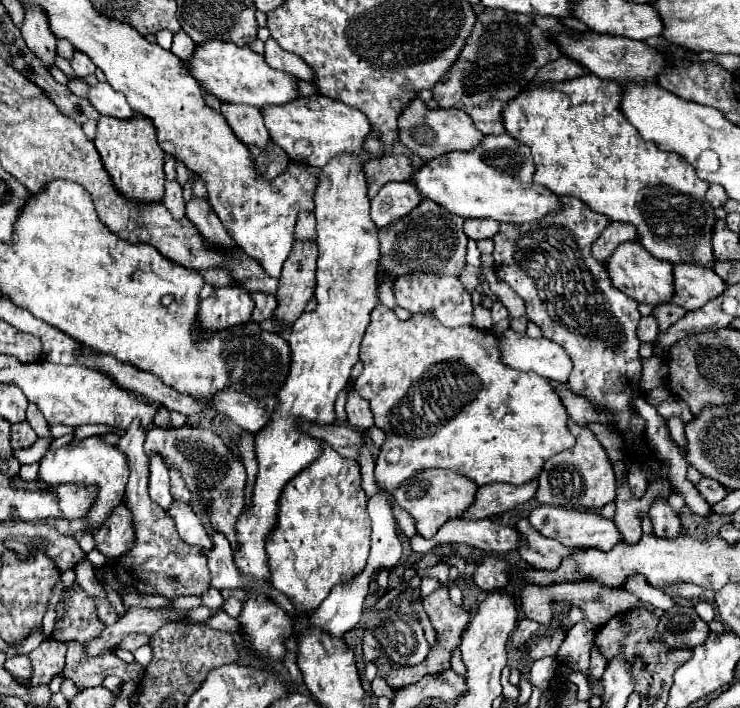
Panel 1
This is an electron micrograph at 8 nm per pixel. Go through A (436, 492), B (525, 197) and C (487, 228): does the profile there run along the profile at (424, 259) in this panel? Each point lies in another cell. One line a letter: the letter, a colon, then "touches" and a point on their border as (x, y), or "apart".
A: apart
B: touches (444, 207)
C: touches (464, 230)

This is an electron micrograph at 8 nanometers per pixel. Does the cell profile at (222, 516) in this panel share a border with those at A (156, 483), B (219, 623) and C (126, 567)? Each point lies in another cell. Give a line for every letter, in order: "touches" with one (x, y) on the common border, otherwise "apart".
A: touches (162, 459)
B: apart
C: touches (143, 444)

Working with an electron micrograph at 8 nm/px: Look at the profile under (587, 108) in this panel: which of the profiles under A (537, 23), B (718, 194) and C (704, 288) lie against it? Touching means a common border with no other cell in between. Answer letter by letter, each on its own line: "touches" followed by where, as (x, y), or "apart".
A: touches (507, 102)
B: touches (706, 200)
C: touches (693, 264)

